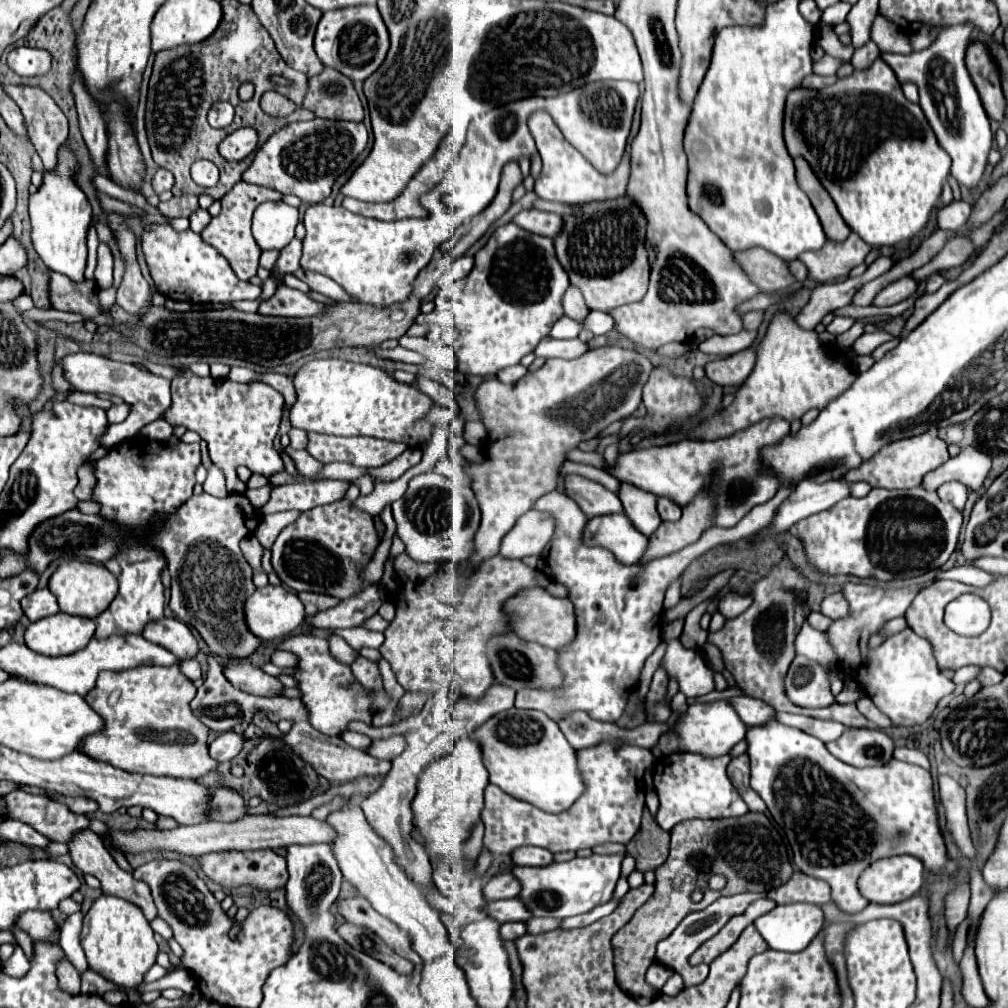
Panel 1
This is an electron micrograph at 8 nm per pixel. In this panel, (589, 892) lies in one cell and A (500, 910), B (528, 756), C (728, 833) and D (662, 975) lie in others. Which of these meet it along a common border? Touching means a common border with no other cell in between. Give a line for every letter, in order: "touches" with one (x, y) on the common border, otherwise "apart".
A: touches (524, 906)
B: apart
C: apart
D: apart

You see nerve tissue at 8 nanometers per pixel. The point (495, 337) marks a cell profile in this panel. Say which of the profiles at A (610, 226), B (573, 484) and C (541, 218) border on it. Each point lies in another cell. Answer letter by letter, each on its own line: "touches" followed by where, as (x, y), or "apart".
A: touches (560, 262)
B: apart
C: touches (531, 231)

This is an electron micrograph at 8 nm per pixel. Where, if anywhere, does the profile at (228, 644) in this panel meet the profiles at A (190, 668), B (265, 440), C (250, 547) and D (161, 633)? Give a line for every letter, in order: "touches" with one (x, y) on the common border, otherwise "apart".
A: apart
B: touches (237, 493)
C: touches (243, 553)
D: touches (181, 620)

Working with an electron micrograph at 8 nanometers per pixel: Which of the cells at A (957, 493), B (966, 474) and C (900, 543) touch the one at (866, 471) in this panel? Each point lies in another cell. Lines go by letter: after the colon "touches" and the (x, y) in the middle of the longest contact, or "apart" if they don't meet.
A: apart
B: touches (935, 469)
C: touches (897, 489)

